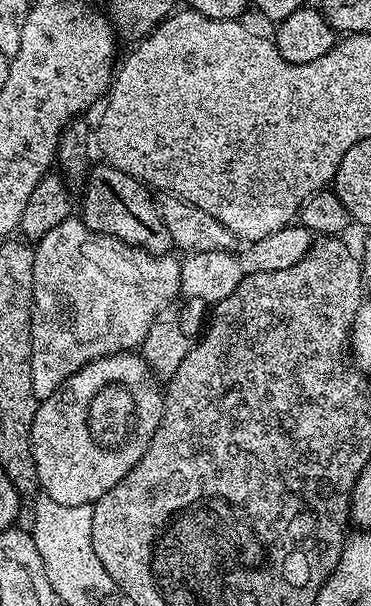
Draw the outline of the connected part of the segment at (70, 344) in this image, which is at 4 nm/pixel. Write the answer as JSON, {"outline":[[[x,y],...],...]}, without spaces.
{"outline":[[[79,219],[50,227],[43,239],[35,242],[34,248],[30,383],[37,402],[54,395],[54,391],[66,384],[70,375],[82,371],[82,367],[115,353],[139,350],[156,316],[169,308],[175,297],[181,296],[180,261],[175,256],[147,253],[110,235],[95,233]]]}

